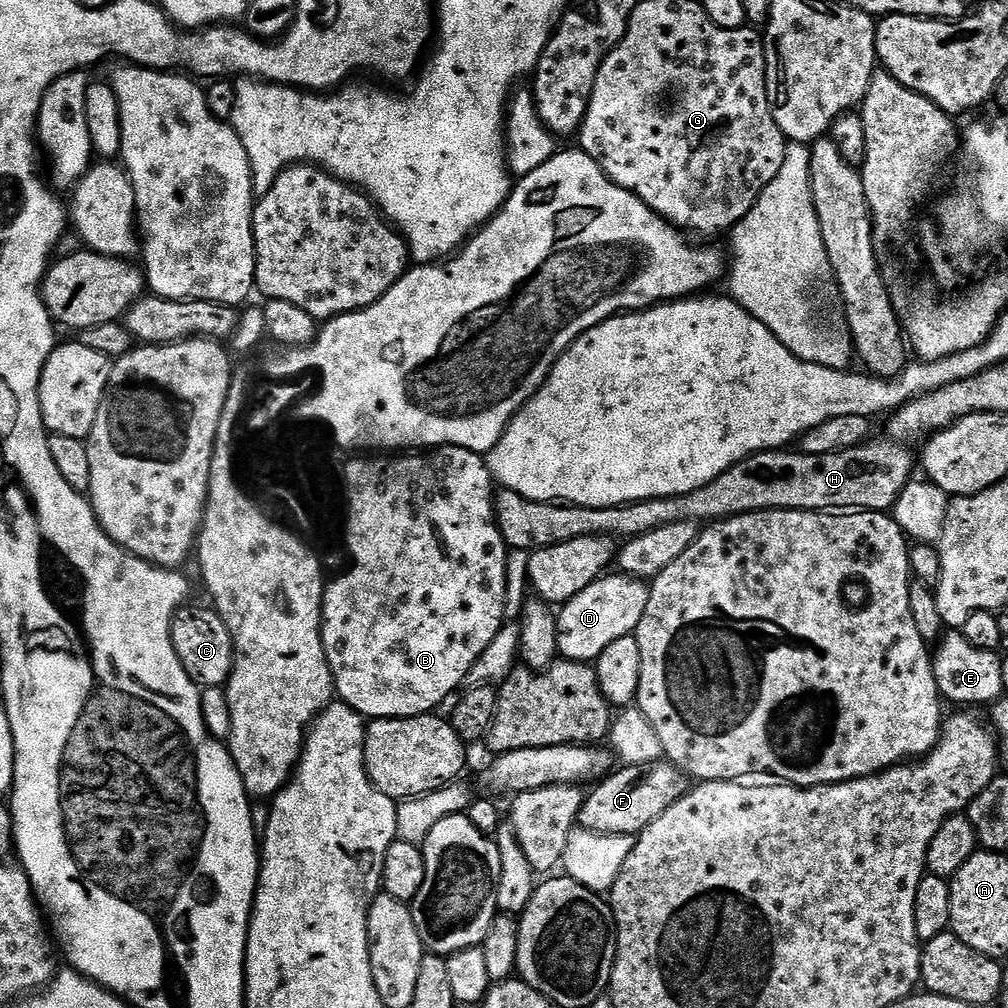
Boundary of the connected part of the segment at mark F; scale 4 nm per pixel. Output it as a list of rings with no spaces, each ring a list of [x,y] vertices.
[[[661,758],[654,764],[628,764],[621,772],[616,770],[605,776],[592,788],[596,788],[592,793],[589,791],[585,795],[578,817],[579,827],[601,832],[603,836],[636,836],[650,826],[654,818],[674,806],[674,802],[681,800],[689,787],[689,777],[675,764],[668,763],[667,759]]]

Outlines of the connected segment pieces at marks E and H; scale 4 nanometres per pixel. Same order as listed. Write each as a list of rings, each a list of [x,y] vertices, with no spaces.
[[[948,630],[940,637],[934,648],[932,669],[938,682],[938,690],[945,701],[952,706],[968,706],[964,704],[985,704],[991,706],[1005,695],[1006,686],[1002,682],[1002,666],[1005,661],[999,651],[978,650],[978,646],[970,646],[966,642],[963,631]]]
[[[869,439],[850,450],[821,456],[805,456],[799,450],[756,452],[726,470],[709,484],[681,496],[663,496],[657,500],[640,500],[636,504],[619,504],[613,508],[587,508],[577,504],[538,502],[522,498],[508,488],[495,493],[496,524],[509,549],[531,554],[537,548],[558,546],[570,538],[644,536],[655,528],[665,528],[679,520],[719,522],[745,512],[826,512],[829,510],[863,510],[888,512],[895,509],[902,490],[913,479],[912,456],[896,444]]]

